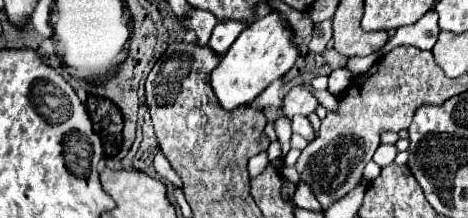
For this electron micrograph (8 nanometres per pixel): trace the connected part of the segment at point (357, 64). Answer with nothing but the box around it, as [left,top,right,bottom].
[346,51,380,75]

